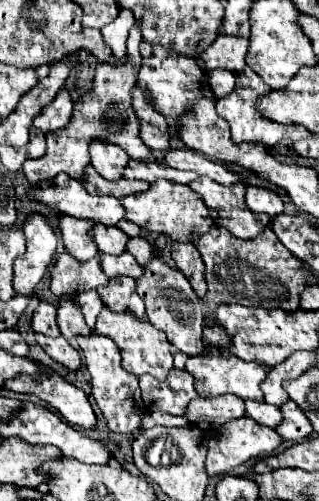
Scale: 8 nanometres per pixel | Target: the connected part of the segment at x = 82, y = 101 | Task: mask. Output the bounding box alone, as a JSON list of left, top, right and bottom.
[23,23,151,183]

